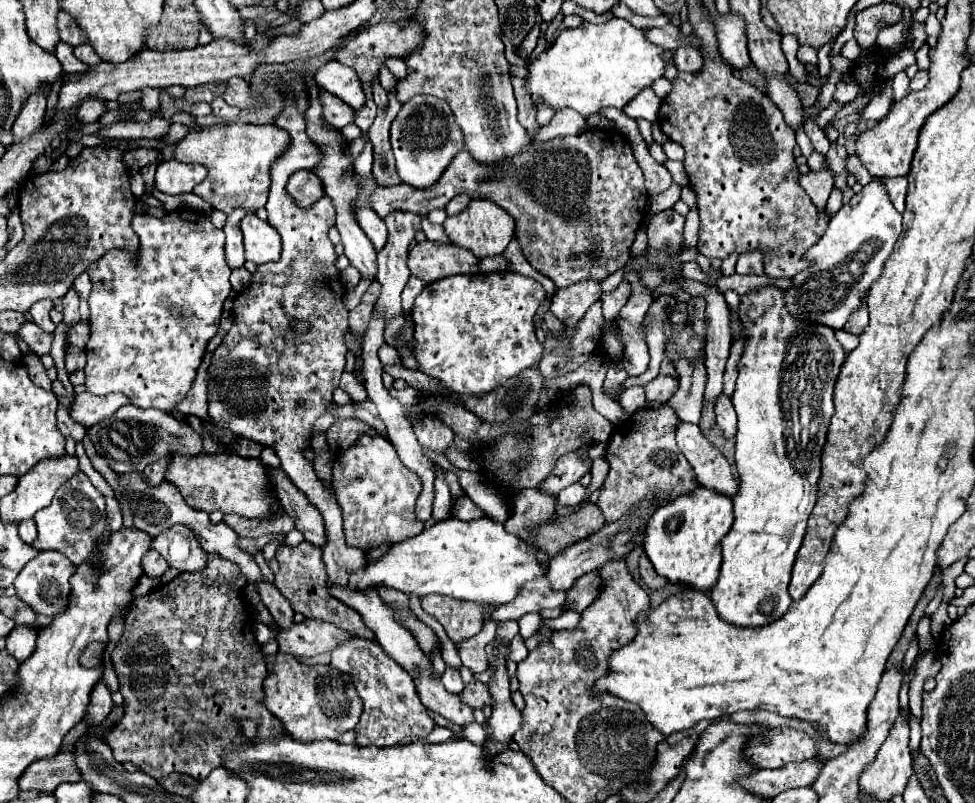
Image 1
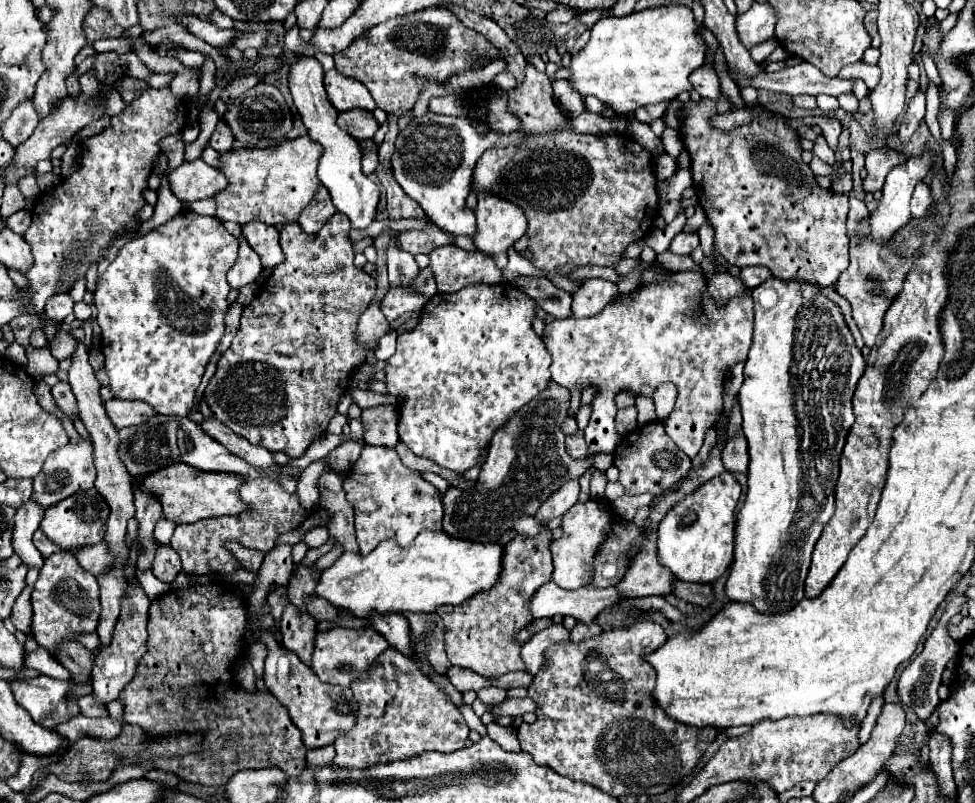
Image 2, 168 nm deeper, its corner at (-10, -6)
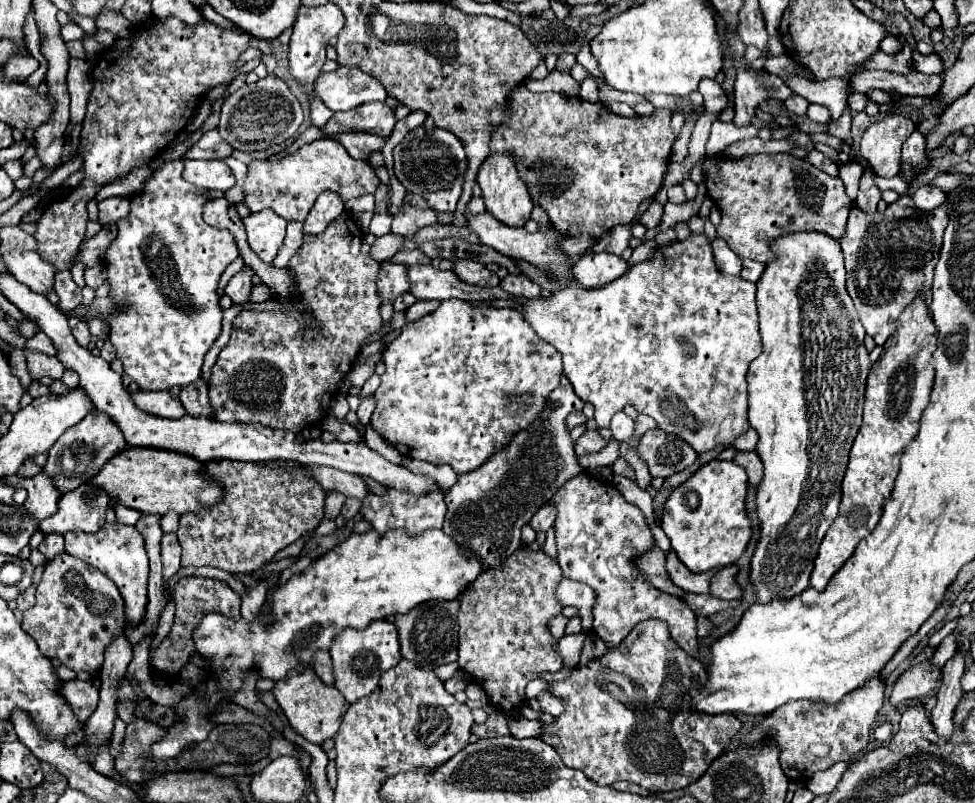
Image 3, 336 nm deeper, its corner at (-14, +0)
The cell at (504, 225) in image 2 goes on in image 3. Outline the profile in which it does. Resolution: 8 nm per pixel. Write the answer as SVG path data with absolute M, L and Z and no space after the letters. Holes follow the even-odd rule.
M490 152L490 156L484 160L484 164L478 170L478 184L482 188L482 198L486 202L486 210L502 220L504 224L524 226L530 220L532 214L532 198L528 192L528 186L524 180L520 180L514 158L510 152Z

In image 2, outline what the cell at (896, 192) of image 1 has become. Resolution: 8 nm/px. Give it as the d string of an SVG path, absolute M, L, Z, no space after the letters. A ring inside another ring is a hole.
M922 180L916 184L914 188L914 194L912 194L912 202L910 202L910 208L912 208L912 218L920 220L928 208L932 204L932 198L930 198L930 192L928 192L928 184Z

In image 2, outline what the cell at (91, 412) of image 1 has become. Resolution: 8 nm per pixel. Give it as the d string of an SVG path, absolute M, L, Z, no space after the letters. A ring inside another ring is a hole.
M112 398L112 400L104 402L104 408L116 428L134 426L138 422L144 422L152 414L156 414L154 408L142 400L116 400L116 398Z

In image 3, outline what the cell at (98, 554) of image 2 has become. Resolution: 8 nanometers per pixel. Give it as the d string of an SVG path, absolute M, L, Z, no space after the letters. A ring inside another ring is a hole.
M104 524L98 532L88 534L88 532L66 532L66 552L74 558L80 558L106 576L114 580L118 590L122 592L122 598L126 600L126 616L128 616L128 626L132 628L142 620L142 612L146 610L146 584L148 584L148 556L144 550L144 538L134 526L124 526L124 524Z

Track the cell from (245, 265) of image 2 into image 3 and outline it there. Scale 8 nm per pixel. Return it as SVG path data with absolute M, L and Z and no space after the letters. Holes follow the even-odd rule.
M244 266L236 276L230 278L230 282L228 282L228 286L226 286L226 294L230 296L232 304L240 306L240 304L250 302L252 276L254 276L254 270L248 268L248 266Z

